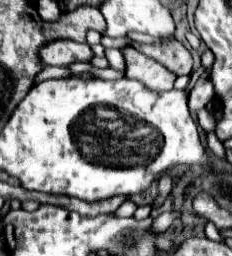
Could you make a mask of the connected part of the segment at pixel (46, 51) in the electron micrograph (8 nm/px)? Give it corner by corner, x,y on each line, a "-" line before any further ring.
53,40
39,48
39,58
49,66
69,66
73,62
89,62
91,48
73,40

